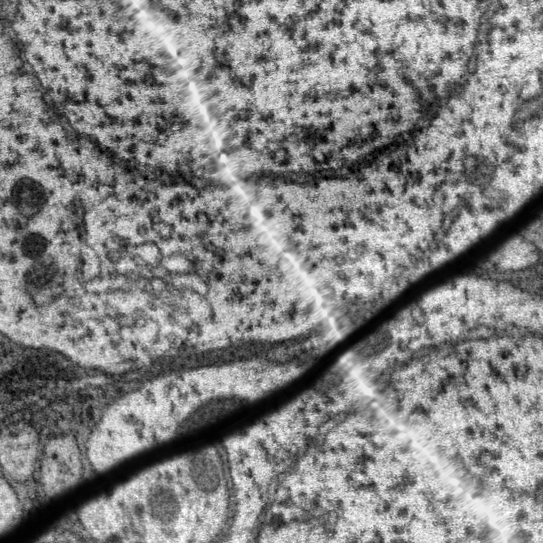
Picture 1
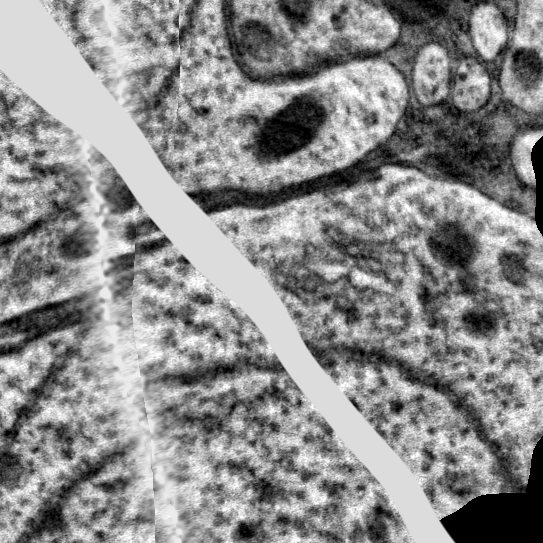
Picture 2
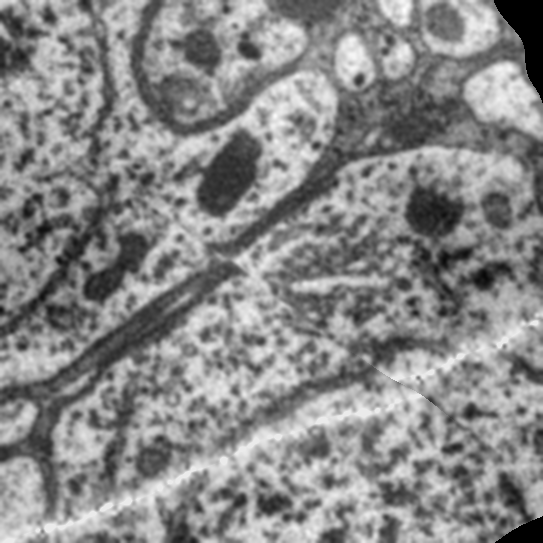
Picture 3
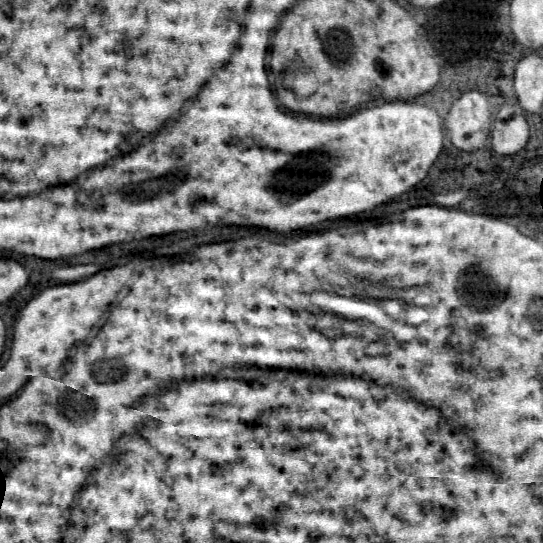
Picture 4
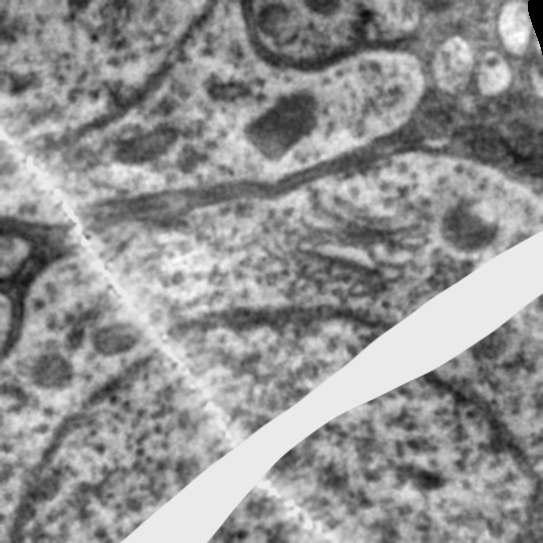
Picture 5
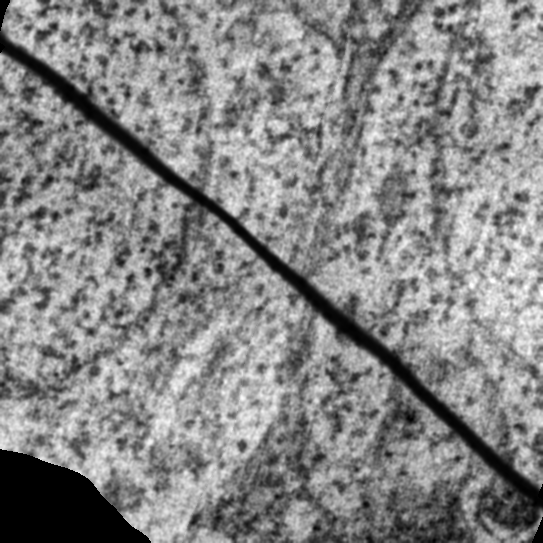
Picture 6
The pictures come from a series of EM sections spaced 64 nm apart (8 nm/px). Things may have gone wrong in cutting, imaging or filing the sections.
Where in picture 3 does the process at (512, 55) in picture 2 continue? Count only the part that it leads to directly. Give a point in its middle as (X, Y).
(454, 22)

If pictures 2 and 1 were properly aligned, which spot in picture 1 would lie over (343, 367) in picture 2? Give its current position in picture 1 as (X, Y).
(165, 167)

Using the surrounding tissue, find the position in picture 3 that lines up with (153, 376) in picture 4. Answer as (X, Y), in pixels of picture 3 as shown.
(195, 446)

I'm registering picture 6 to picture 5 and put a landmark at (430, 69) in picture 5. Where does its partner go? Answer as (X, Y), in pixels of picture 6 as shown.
(340, 465)

